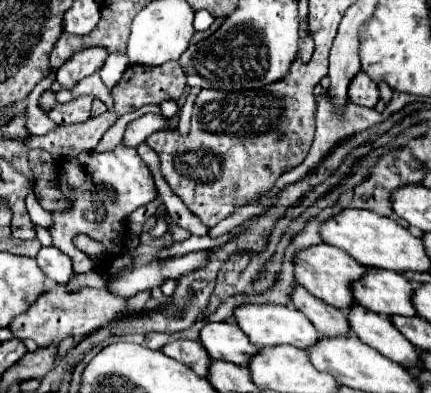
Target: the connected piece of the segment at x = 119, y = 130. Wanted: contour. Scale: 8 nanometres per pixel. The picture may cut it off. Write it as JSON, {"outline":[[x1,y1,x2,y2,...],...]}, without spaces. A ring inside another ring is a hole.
{"outline":[[144,106,144,108,136,110,136,112,130,112,130,114,122,116,122,118,102,136,102,140,100,140,100,144,94,148,94,152,108,152,108,150,114,150,114,148,122,142,122,136,124,136,124,132,126,132,126,126,128,126,132,120,136,120,136,118,148,114,148,112,160,114,160,108,158,108,158,106]]}

